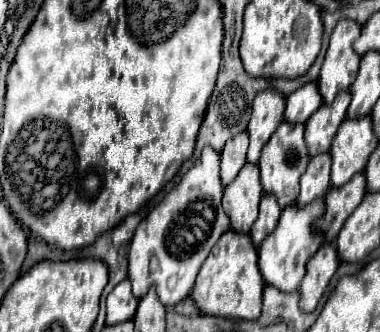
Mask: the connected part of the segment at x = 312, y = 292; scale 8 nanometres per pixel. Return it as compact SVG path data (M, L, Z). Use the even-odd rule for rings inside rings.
M324 242L320 246L320 250L310 258L308 272L300 284L300 296L302 296L300 308L304 312L312 312L316 308L316 304L322 298L322 294L326 292L330 278L334 276L338 264L340 264L338 252L332 242Z

